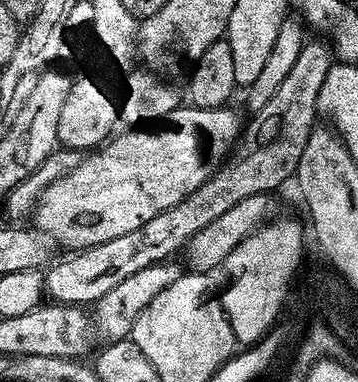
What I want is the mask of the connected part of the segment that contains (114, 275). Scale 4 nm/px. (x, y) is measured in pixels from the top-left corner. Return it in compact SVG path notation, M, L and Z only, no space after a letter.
M323 39L315 40L319 41L308 40L303 44L289 75L282 80L269 103L250 118L248 125L246 122L237 148L208 181L201 183L193 195L181 199L177 207L161 211L161 215L149 219L149 223L137 227L137 231L117 235L117 239L109 239L109 243L72 252L64 261L56 260L45 273L46 296L60 305L94 306L107 292L113 291L113 287L125 283L129 275L174 258L175 252L184 250L197 231L237 207L241 199L271 193L286 181L288 184L295 176L301 151L305 151L305 143L309 143L309 135L316 128L321 83L325 83L325 75L329 75L333 64L330 44Z

